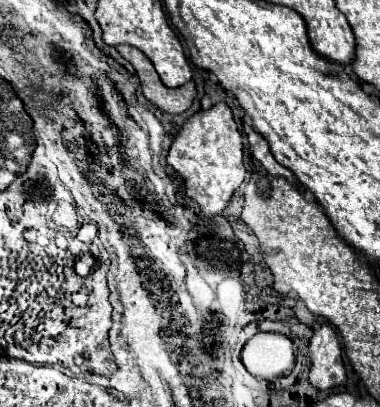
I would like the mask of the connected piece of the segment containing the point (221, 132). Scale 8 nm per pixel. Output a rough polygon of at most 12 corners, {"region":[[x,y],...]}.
{"region":[[229,106],[195,112],[167,164],[207,218],[245,178]]}

